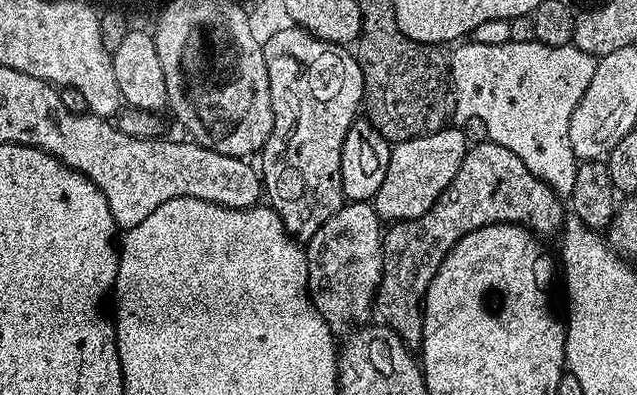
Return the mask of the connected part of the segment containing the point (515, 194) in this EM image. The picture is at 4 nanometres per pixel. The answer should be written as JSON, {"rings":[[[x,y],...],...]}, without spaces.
{"rings":[[[482,139],[479,145],[471,144],[460,163],[460,171],[456,171],[456,179],[448,183],[448,187],[436,199],[436,203],[424,215],[411,221],[393,222],[382,234],[382,278],[378,284],[376,313],[381,320],[406,345],[418,347],[422,344],[422,301],[428,291],[428,283],[432,283],[432,275],[444,263],[448,251],[456,247],[464,235],[476,231],[485,225],[525,225],[530,232],[539,238],[547,239],[559,232],[564,220],[564,201],[559,194],[548,187],[524,163],[520,163],[517,155],[512,155],[508,147],[500,147],[500,143]]]}

